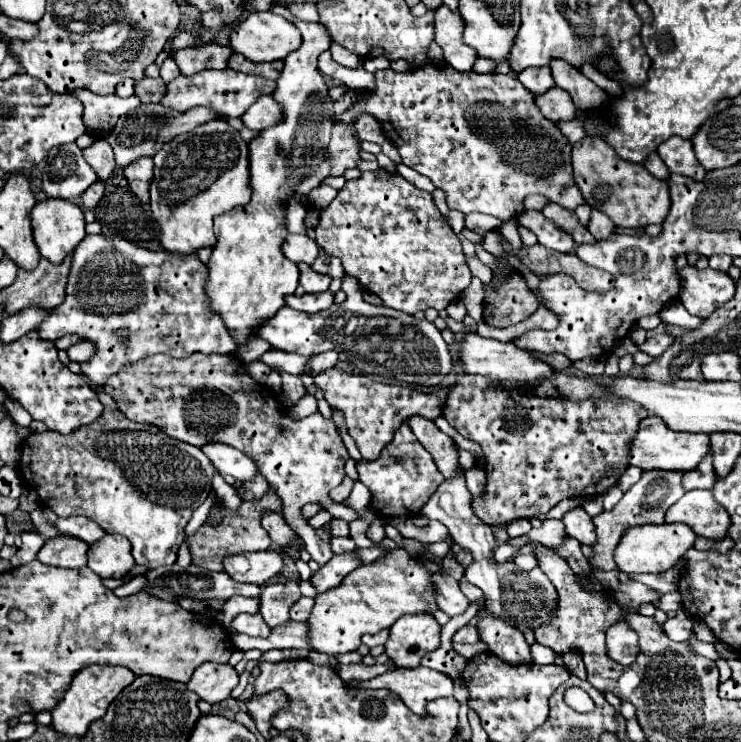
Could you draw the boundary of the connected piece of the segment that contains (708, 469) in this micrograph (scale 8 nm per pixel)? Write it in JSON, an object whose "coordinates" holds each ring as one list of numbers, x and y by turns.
{"coordinates":[[707,454,695,470,683,474,683,488,687,492,689,490,703,490,703,488,711,490,713,488,713,484,717,482,717,476,713,472,713,464,711,462,713,462,713,458,711,458,711,454]]}

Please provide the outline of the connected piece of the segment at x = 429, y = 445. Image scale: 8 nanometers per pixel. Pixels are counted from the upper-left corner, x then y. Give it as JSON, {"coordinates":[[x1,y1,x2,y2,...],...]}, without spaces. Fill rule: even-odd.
{"coordinates":[[411,416,407,418,407,424,411,432,417,436,421,446,433,456,439,472,445,478,451,478,455,474,465,474,465,470,457,462,457,446,453,440,443,434,433,420,427,420,423,416]]}

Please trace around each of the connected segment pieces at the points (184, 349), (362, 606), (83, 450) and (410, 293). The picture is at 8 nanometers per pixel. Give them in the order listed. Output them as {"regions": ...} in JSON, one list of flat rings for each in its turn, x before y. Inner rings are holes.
{"regions":[[[87,234,85,240,77,246,77,250,73,252,71,256,71,272,69,272,69,280,67,280,67,294,65,294,65,302,57,308,53,308,53,312,49,312,49,316,37,326,37,332,43,340,55,340,55,338,61,338,61,336,67,336,67,334,75,334,79,336,81,340,87,340,87,342,93,342,97,352,95,356,91,356,89,360,81,362,81,372,91,380,93,386,103,386,107,382,109,376,113,376,121,366,125,366,127,362,133,364,141,358,147,358,147,356,153,356,153,354,169,354,173,358,183,358,183,356,191,356,195,352,201,352,201,354,233,354,237,352,237,346,235,342,231,340,229,332,223,321,217,314,213,314,209,311,209,298,205,294,205,264,199,260,197,254,193,256,169,256,169,252,153,252,153,250,145,250,137,244,131,244,127,240,123,240,121,236,109,236,109,234],[117,328,127,328,129,330,129,338,127,340,121,340,115,336,115,330]],[[393,550,385,558,359,566,345,580,315,598,315,606,309,614,309,644,317,652,345,654,361,646,363,634,377,634,383,628,391,628,403,614,419,614,437,610,435,590,429,584,431,574,421,562,411,558,405,550]],[[105,408,103,414,87,426,63,436,59,432,29,434,23,442,19,470,27,484,39,494,41,502,59,516,85,516,97,522,105,532,127,536,133,546,133,558,147,568,175,564,177,550,185,540,185,526,195,508,199,508,211,492,215,466,191,444,169,438,157,426,137,424,127,420,115,408]],[[387,170,363,172,361,178,349,180,339,190,337,198,321,212,315,234,317,244,329,256,337,256,343,262,345,272,355,276,363,290,377,294,385,306,395,310,409,314,423,312,427,308,445,310,471,284,471,270,467,266,461,242,435,208,431,194,417,190,411,182]]]}

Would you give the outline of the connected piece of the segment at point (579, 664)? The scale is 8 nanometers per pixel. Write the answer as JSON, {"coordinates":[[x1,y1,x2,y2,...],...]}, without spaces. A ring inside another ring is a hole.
{"coordinates":[[573,650,573,652,565,652,565,654,563,654,563,662,565,662,567,670,569,670,573,676,583,678,583,680,587,678,587,672,585,672,583,660,581,660,581,656,579,656,577,650]]}

